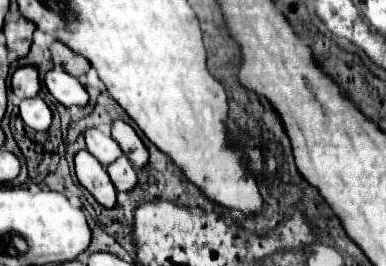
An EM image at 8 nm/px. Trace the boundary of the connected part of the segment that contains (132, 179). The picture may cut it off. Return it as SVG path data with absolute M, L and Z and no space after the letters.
M121 157L115 163L111 163L107 167L107 173L109 173L117 191L131 191L137 185L135 167L131 165L131 161L127 157Z

